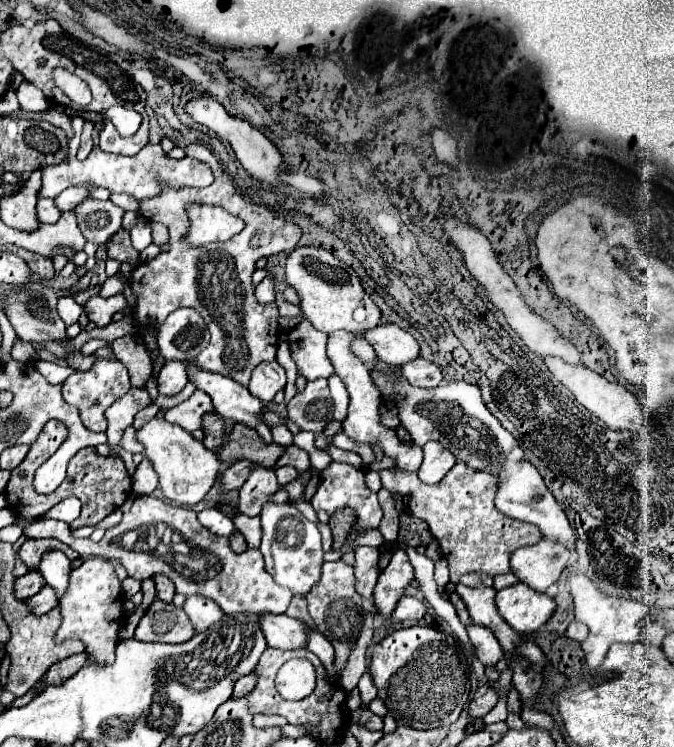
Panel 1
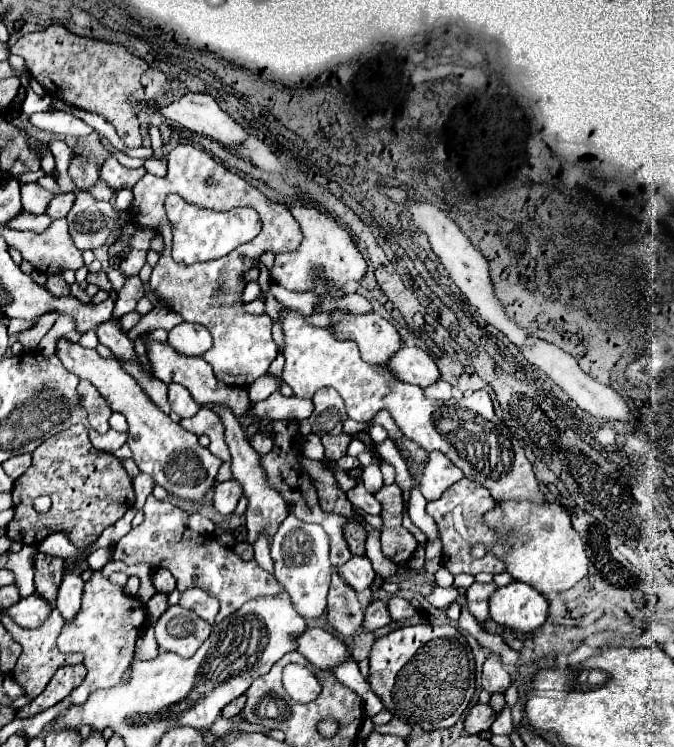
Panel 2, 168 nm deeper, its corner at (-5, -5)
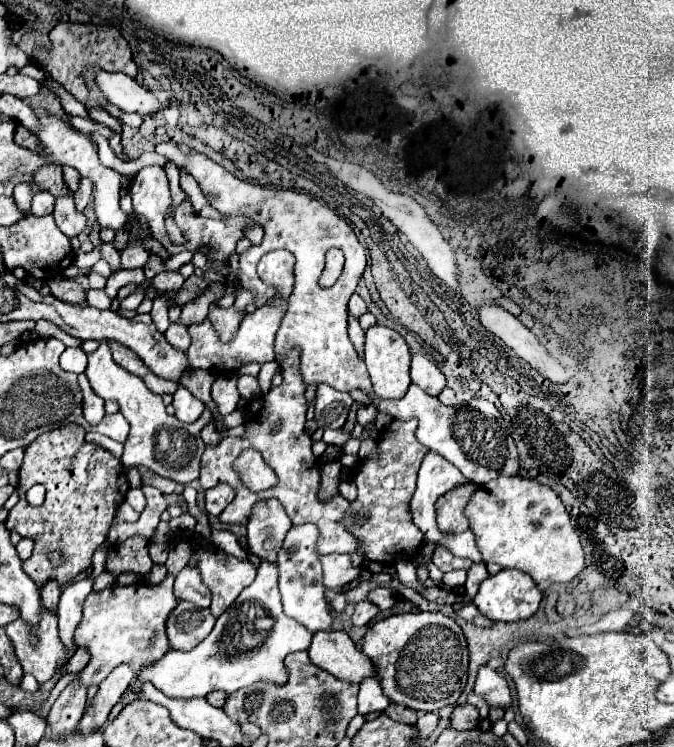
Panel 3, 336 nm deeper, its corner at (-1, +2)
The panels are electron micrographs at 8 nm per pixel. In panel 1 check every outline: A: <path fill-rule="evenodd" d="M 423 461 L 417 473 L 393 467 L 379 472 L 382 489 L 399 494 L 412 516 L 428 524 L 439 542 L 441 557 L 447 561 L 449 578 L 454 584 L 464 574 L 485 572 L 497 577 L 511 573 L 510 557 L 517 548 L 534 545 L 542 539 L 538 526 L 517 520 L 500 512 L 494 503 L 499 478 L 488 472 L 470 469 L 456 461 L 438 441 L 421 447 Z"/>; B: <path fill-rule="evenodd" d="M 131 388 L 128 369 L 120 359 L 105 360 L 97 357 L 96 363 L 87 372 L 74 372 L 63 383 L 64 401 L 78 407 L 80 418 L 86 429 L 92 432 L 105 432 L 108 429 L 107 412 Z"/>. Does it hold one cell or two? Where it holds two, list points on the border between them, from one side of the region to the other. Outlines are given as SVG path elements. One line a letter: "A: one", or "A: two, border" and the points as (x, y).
A: two, border (457, 461), (439, 481), (433, 484), (421, 481), (417, 477), (417, 473)
B: one

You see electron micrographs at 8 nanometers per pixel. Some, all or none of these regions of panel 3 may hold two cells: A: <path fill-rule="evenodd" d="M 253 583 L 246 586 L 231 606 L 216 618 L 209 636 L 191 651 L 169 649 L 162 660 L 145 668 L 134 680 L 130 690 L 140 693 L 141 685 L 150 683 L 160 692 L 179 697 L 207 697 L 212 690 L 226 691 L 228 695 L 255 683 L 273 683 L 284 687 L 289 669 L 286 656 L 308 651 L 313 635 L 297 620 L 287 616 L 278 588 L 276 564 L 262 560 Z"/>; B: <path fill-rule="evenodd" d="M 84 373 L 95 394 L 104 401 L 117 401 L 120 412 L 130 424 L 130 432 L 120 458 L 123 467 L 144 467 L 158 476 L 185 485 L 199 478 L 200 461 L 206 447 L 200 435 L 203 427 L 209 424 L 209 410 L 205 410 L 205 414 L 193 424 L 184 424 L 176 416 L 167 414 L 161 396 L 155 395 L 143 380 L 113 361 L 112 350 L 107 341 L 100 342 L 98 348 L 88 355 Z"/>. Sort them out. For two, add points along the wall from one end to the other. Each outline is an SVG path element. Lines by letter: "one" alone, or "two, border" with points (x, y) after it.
A: one
B: one

